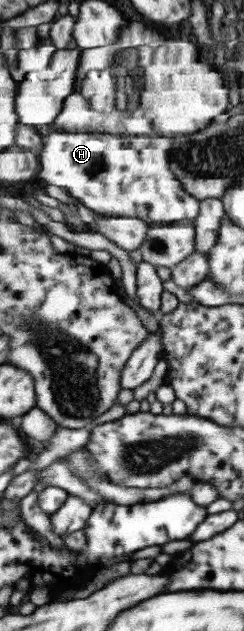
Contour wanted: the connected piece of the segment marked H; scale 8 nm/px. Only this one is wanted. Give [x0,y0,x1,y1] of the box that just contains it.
[38,127,201,225]

